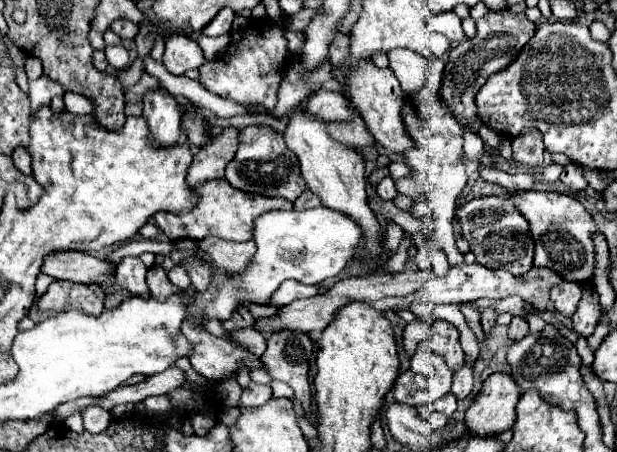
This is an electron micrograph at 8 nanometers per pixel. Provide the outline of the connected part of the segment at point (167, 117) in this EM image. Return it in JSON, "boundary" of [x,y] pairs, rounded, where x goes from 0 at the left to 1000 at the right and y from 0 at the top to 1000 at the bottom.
{"boundary":[[[263,190],[237,204],[233,212],[233,248],[230,257],[237,261],[243,279],[243,305],[253,323],[279,323],[282,314],[292,314],[295,279],[295,235],[288,221],[269,204]]]}

